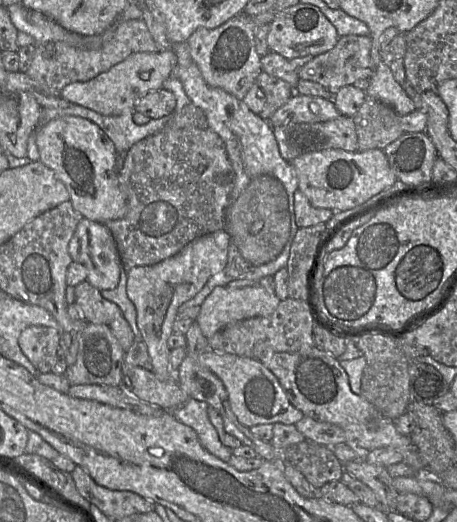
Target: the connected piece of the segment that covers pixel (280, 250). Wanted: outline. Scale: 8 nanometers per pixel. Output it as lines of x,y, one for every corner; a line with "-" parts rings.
187,41
171,45
177,63
183,67
183,70
179,69
176,63
176,75
172,74
171,77
177,77
181,81
190,101
204,111
209,128
225,142
236,175
235,186
226,207
225,230
230,235
227,264
220,272
211,276
194,297
180,305
179,312
182,312
191,306
200,306
216,286
226,286
229,282
238,279
250,279
258,283
263,277
274,276
278,270
287,266
291,244
299,228
296,224
294,206
294,193
298,189
299,181
291,162
282,157
269,121
252,112
243,100
221,88
209,86
191,58

